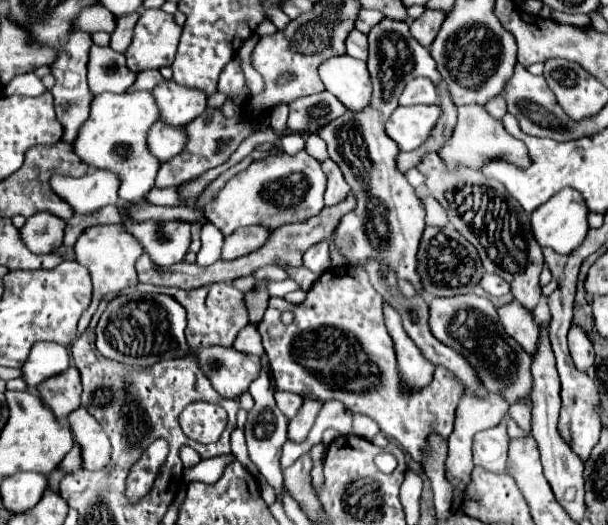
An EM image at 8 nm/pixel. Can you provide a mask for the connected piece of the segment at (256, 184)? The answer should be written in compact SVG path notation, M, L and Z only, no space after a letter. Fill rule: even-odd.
M305 150L297 156L269 156L253 162L247 170L231 176L217 196L203 208L207 220L217 226L223 236L229 236L237 228L263 226L275 230L285 224L305 222L321 212L325 192L325 174L321 164Z

